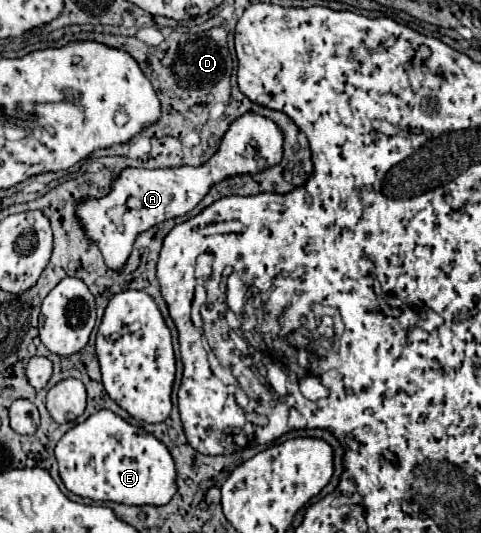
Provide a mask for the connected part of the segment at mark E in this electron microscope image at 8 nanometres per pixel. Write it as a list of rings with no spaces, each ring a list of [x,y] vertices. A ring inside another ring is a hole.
[[[98,410],[82,424],[70,428],[58,440],[54,456],[66,490],[82,498],[130,506],[162,506],[176,492],[176,468],[168,448],[152,434],[130,426],[110,410]]]

